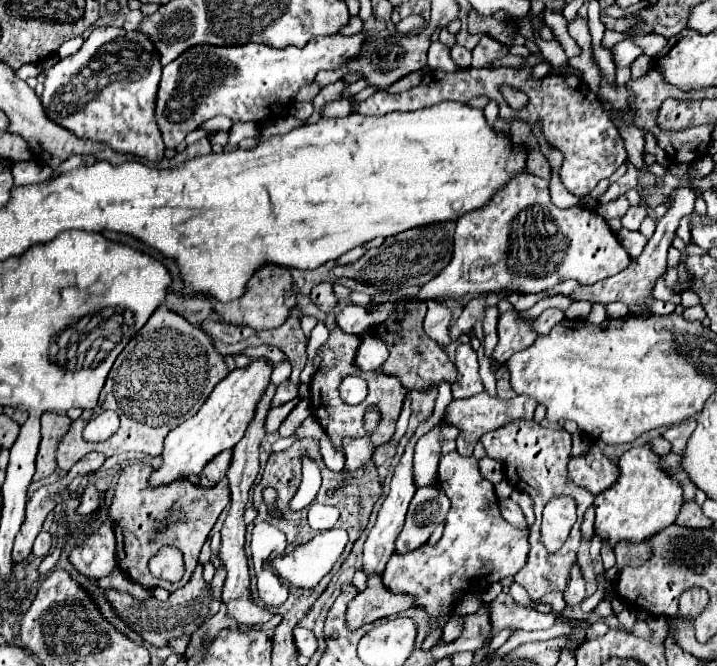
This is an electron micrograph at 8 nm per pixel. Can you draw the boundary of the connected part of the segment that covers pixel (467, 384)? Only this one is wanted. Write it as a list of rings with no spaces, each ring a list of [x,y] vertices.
[[[459,345],[455,351],[455,367],[457,367],[457,381],[453,383],[453,397],[465,399],[479,395],[483,391],[483,383],[479,379],[479,365],[477,353],[471,345]]]

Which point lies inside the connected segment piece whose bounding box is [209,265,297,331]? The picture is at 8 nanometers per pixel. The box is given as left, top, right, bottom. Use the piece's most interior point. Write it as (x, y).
(268, 297)

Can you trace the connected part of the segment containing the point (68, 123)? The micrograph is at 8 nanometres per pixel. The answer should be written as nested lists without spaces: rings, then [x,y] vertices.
[[[95,27],[89,39],[81,45],[81,49],[65,59],[59,59],[49,71],[45,79],[45,89],[41,95],[45,113],[61,127],[73,131],[81,139],[107,143],[113,151],[129,153],[139,159],[147,159],[151,163],[159,163],[163,159],[163,139],[159,125],[155,123],[155,93],[159,91],[161,79],[161,59],[159,51],[151,39],[141,31],[125,31],[123,27]]]

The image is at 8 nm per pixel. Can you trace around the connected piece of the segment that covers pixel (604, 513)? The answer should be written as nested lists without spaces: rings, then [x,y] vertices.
[[[651,443],[627,449],[619,457],[617,467],[619,479],[615,487],[609,487],[595,497],[595,531],[601,535],[601,539],[607,539],[611,547],[615,547],[619,541],[639,543],[645,537],[655,535],[657,531],[675,523],[683,503],[681,485],[677,479],[667,475],[661,465],[661,455],[651,449]]]

